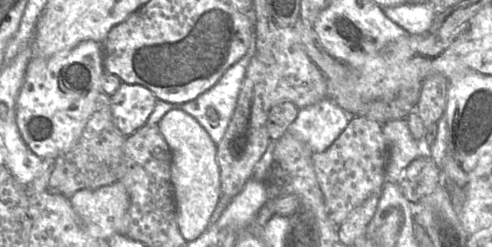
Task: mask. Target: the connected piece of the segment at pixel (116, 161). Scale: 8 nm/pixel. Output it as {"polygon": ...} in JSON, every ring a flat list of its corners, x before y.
{"polygon":[[102,92,98,95,95,110,77,143,54,160,54,169,48,182,49,192,71,199,79,190,97,189,120,182,126,171,124,145,127,136,118,129,114,121,110,97]]}

